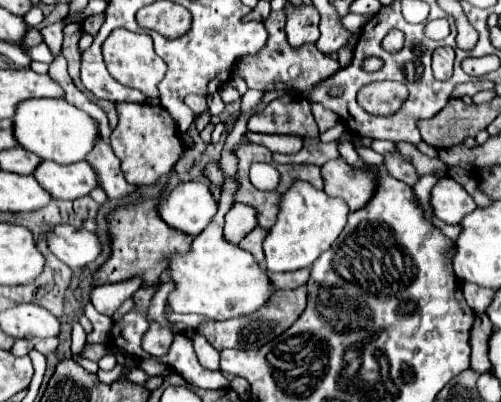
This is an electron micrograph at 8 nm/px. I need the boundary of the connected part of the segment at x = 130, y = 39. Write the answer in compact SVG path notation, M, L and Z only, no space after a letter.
M115 29L103 43L103 57L107 63L109 73L115 81L119 81L125 87L139 89L148 97L160 97L158 90L159 81L165 75L165 63L163 59L153 51L153 39L149 35L133 33L127 29Z

